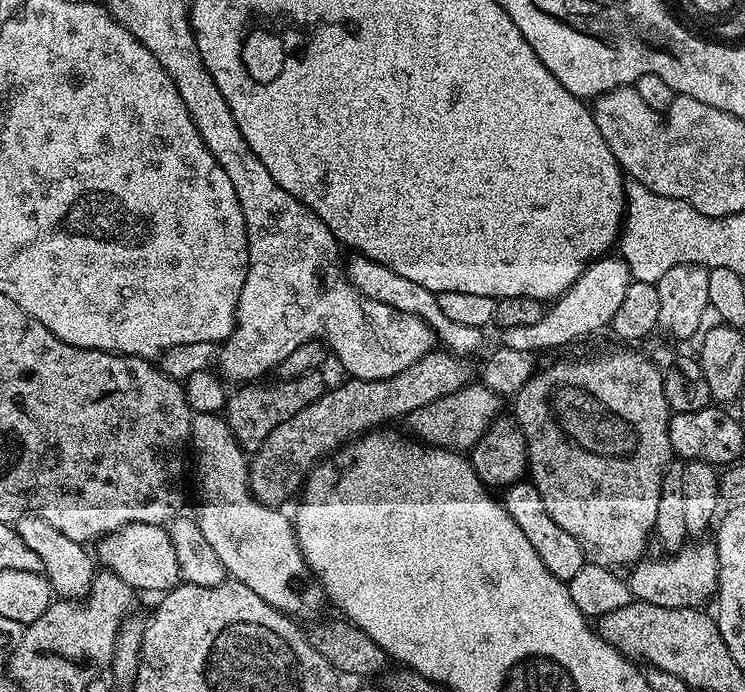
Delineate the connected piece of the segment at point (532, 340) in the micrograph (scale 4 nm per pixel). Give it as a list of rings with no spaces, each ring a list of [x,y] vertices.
[[[609,254],[600,257],[588,265],[563,296],[556,298],[545,311],[542,321],[533,326],[512,326],[501,329],[499,343],[510,350],[518,350],[519,353],[536,354],[538,350],[562,348],[602,328],[607,329],[632,282],[631,270],[621,256]]]

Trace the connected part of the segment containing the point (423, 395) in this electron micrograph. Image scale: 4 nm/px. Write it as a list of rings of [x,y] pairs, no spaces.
[[[433,350],[418,358],[414,366],[406,366],[406,370],[390,378],[364,380],[351,377],[345,386],[327,389],[318,401],[276,426],[259,450],[253,453],[249,461],[252,496],[263,505],[283,507],[283,503],[301,489],[317,462],[344,443],[387,425],[384,423],[390,420],[407,418],[414,410],[430,406],[430,402],[438,402],[438,398],[446,398],[446,394],[467,388],[473,379],[468,363],[467,359],[447,350]]]

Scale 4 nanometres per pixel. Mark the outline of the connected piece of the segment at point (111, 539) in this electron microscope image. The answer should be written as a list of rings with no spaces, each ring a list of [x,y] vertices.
[[[131,524],[122,530],[111,532],[98,541],[94,552],[107,571],[118,574],[118,578],[122,578],[122,582],[126,582],[126,586],[137,593],[163,594],[181,583],[174,542],[170,542],[168,529],[163,524]]]

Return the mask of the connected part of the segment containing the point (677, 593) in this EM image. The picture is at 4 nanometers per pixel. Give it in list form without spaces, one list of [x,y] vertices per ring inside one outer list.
[[[700,538],[695,542],[685,543],[683,548],[665,555],[665,560],[645,558],[631,569],[632,576],[627,577],[633,597],[654,606],[671,608],[703,609],[704,603],[711,601],[716,594],[718,582],[718,554],[711,539]]]

